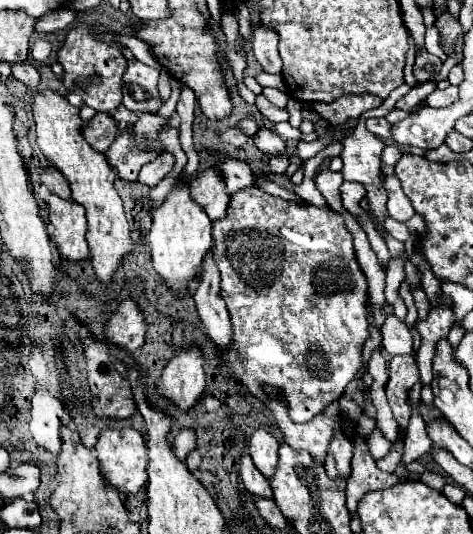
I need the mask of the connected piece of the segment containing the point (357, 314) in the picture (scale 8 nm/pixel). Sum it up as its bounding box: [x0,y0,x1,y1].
[212,187,368,423]

